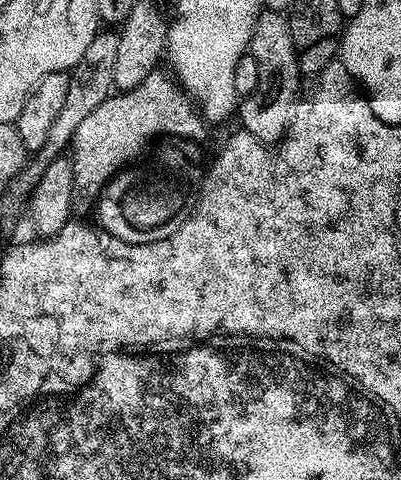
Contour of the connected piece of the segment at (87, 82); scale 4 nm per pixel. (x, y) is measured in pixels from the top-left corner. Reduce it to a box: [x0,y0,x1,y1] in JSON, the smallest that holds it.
[32,30,120,173]

